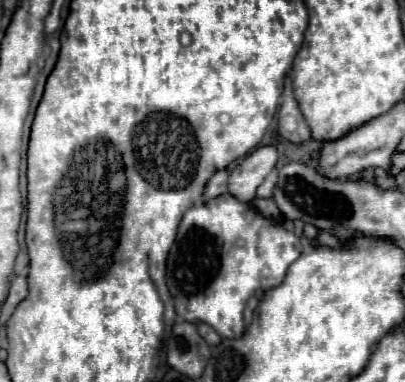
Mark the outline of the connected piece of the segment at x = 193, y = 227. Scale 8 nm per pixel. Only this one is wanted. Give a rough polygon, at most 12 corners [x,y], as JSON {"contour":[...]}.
{"contour":[[229,193],[185,213],[167,287],[185,321],[245,331],[301,255]]}

